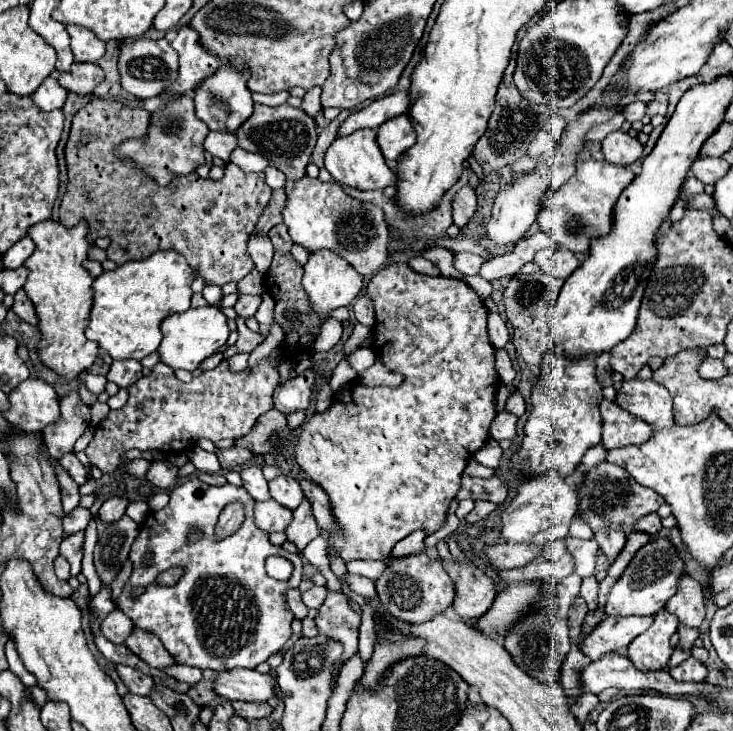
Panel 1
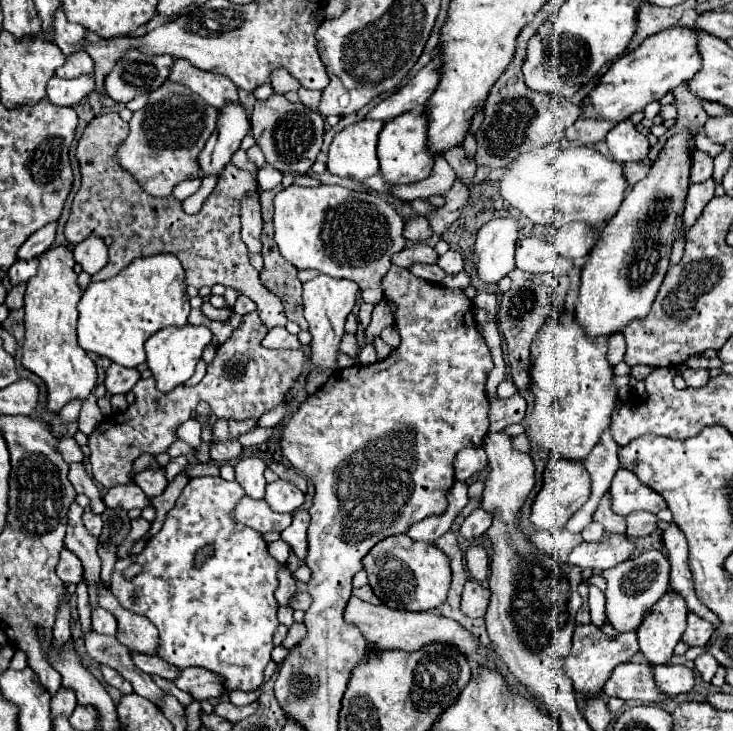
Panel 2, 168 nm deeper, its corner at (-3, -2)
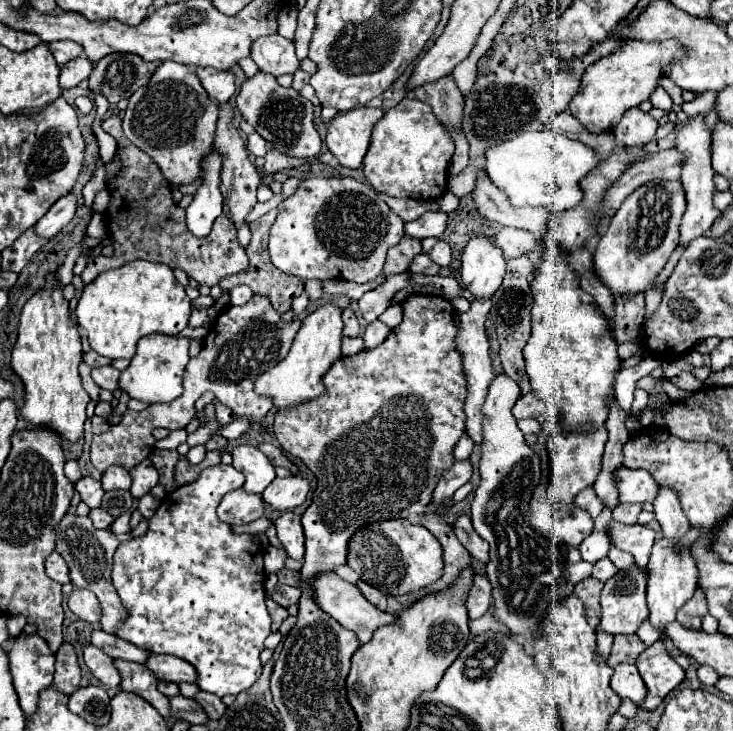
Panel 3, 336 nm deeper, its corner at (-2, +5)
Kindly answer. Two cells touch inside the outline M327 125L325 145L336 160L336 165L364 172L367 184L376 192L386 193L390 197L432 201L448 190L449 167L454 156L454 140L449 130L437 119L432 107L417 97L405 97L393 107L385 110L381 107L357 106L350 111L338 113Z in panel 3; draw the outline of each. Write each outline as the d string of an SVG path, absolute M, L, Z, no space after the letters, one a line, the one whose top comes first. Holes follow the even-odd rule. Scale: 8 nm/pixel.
M405 97L374 125L362 171L367 184L376 192L390 197L432 201L448 190L449 167L454 152L454 140L432 107L417 97Z
M357 106L350 111L338 113L327 125L325 145L336 160L336 165L349 169L362 168L362 161L370 147L374 125L384 117L386 110L381 107Z

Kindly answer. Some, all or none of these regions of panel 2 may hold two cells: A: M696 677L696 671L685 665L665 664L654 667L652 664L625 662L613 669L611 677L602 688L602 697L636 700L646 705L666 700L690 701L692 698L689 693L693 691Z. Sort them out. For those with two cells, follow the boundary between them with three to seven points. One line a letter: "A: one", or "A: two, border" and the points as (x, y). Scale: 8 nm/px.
A: two, border (654, 667), (653, 681), (663, 692), (670, 695), (679, 692), (688, 693)

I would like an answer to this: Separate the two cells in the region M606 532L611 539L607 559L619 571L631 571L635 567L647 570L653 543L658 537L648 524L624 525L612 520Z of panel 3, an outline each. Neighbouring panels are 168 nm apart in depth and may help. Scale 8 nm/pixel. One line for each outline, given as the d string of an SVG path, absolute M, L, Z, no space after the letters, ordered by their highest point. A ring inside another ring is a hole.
M612 520L606 532L611 539L611 546L632 554L635 557L636 567L647 570L653 543L658 537L648 524L641 525L636 522L635 525L624 525Z
M615 546L610 547L607 559L609 559L619 571L631 571L632 568L636 567L635 557Z

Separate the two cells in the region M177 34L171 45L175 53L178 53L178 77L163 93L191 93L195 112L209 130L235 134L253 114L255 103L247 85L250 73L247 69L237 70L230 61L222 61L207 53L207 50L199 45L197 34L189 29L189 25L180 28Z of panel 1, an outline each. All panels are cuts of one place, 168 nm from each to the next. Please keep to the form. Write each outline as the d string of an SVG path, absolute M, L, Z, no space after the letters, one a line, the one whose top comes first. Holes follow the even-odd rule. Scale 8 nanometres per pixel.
M189 25L180 28L177 34L171 45L178 53L178 77L163 93L192 93L222 66L223 61L199 45L197 34Z
M223 61L222 66L191 93L194 98L195 112L209 130L235 134L238 128L241 128L252 116L255 103L247 85L249 76L247 69L237 70L230 61Z

